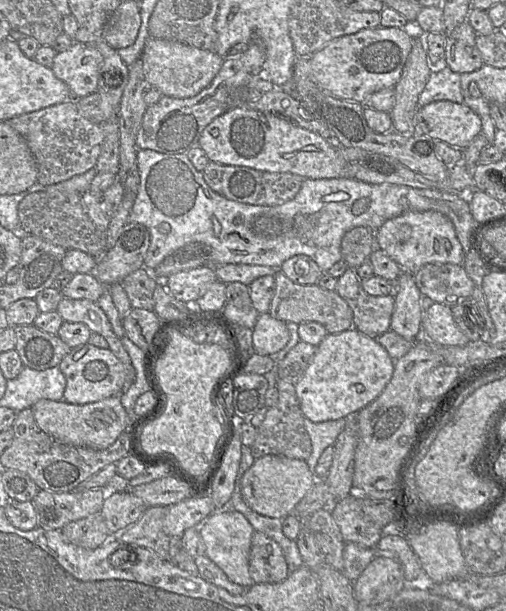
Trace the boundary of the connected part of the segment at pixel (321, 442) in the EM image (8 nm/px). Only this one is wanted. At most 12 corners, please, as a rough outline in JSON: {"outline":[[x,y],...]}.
{"outline":[[304,416],[312,450],[306,463],[312,474],[322,452],[334,445],[346,420],[315,423]]}

